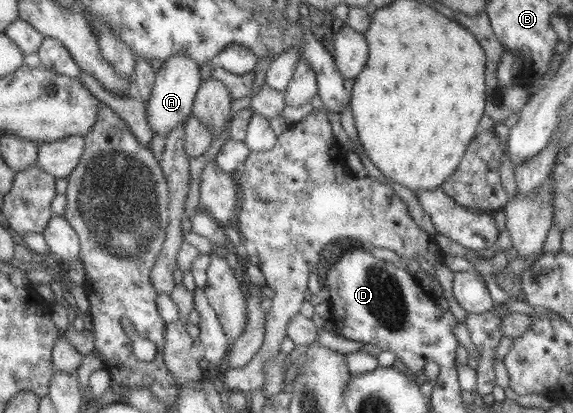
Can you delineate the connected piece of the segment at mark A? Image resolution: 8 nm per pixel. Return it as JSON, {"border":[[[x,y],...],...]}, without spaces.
{"border":[[[183,52],[171,56],[156,73],[156,84],[147,103],[147,121],[155,135],[170,138],[179,123],[185,123],[192,116],[192,104],[200,88],[199,65]]]}

